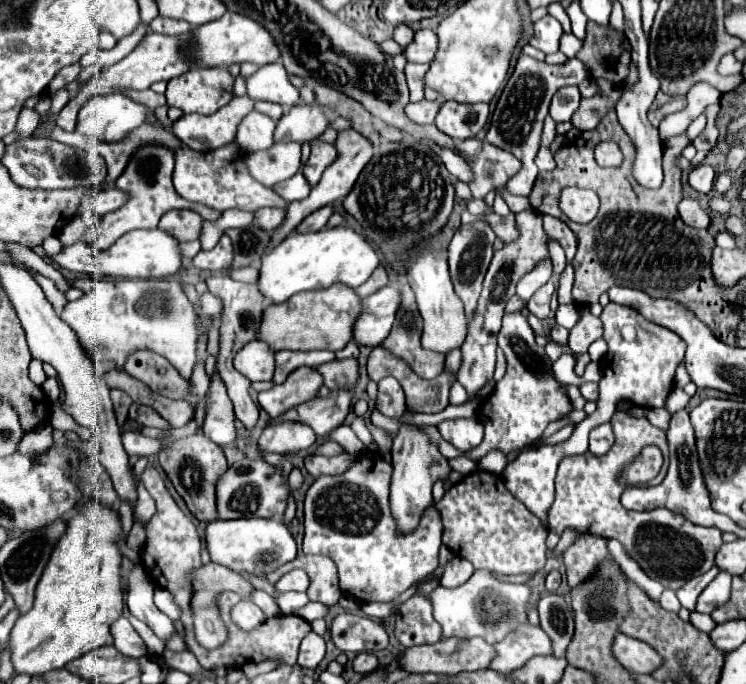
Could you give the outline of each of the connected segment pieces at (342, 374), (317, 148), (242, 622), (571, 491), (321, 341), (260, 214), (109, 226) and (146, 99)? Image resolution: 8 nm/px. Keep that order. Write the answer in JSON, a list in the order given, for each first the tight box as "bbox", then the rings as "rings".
[{"bbox":[317,358,359,390],"rings":[[[353,358],[333,360],[333,362],[317,366],[317,370],[321,372],[325,386],[329,390],[335,390],[339,386],[347,386],[347,384],[357,384],[357,380],[359,380],[357,360],[353,360]]]},{"bbox":[303,140,337,186],"rings":[[[311,140],[311,156],[309,162],[303,166],[303,174],[309,180],[311,186],[315,186],[325,172],[329,164],[333,164],[337,158],[337,150],[333,144],[327,144],[323,140]]]},{"bbox":[231,602,265,630],"rings":[[[239,602],[233,610],[231,610],[232,620],[239,628],[243,630],[251,630],[265,620],[264,613],[257,608],[253,602]]]},{"bbox":[549,412,723,590],"rings":[[[615,412],[611,418],[615,430],[615,444],[603,456],[581,454],[563,458],[555,478],[555,502],[549,508],[549,530],[561,536],[567,528],[573,528],[579,536],[595,534],[603,538],[617,538],[623,542],[627,552],[639,562],[639,566],[651,576],[653,580],[661,582],[665,588],[677,590],[687,580],[703,572],[707,572],[715,564],[715,554],[723,544],[723,532],[717,528],[705,528],[691,524],[679,514],[671,510],[651,510],[651,512],[629,512],[621,506],[619,496],[627,487],[617,484],[619,474],[623,472],[625,464],[631,464],[645,446],[657,446],[663,452],[665,462],[661,472],[655,478],[659,484],[667,472],[667,438],[661,428],[649,424],[647,418],[631,418],[625,412]]]},{"bbox":[259,284,363,352],"rings":[[[333,284],[331,288],[323,288],[323,290],[299,292],[283,304],[271,304],[269,308],[265,308],[259,340],[265,340],[273,352],[277,350],[333,350],[337,352],[353,340],[353,324],[357,322],[357,316],[361,314],[361,304],[363,300],[357,296],[357,292],[345,284]]]},{"bbox":[255,208,285,232],"rings":[[[261,208],[255,212],[255,224],[267,232],[273,232],[285,222],[285,208]]]},{"bbox":[81,144,219,250],"rings":[[[143,144],[139,146],[139,150],[131,156],[127,168],[123,170],[123,174],[117,178],[115,182],[115,188],[123,190],[129,198],[127,202],[115,210],[115,212],[109,212],[105,214],[97,226],[89,228],[83,236],[81,236],[81,242],[87,242],[95,248],[101,248],[101,250],[107,250],[119,236],[123,236],[125,232],[129,230],[137,230],[137,228],[157,228],[159,224],[159,218],[167,212],[167,210],[173,210],[173,208],[191,208],[195,212],[199,212],[205,220],[215,220],[219,218],[219,212],[213,212],[211,208],[207,206],[201,206],[201,204],[193,204],[185,198],[181,198],[175,188],[173,188],[173,182],[171,182],[171,174],[173,174],[173,164],[175,164],[175,150],[167,148],[167,146],[161,146],[161,144]]]},{"bbox":[120,89,167,109],"rings":[[[149,89],[143,91],[122,90],[120,92],[130,97],[132,100],[146,105],[150,109],[154,109],[154,103],[161,103],[161,105],[167,103],[165,94],[158,94]]]}]

